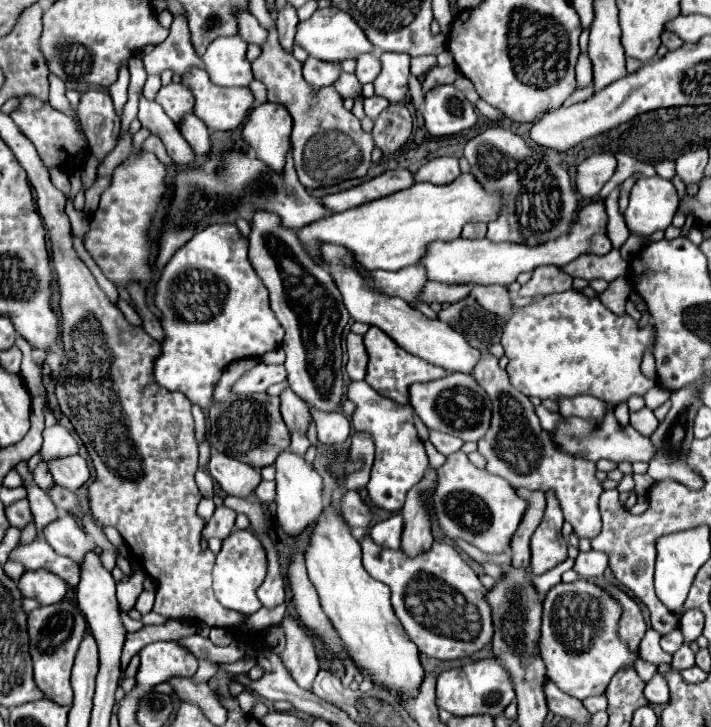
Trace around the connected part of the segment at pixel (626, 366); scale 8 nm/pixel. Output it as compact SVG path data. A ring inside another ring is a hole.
M576 290L536 296L530 306L516 308L502 334L502 346L510 360L506 372L510 376L512 386L524 396L536 396L540 400L560 400L578 394L590 394L600 400L606 400L612 406L628 402L628 398L634 394L644 396L654 386L654 382L648 380L640 370L640 362L644 354L654 348L654 342L656 332L650 324L640 328L638 322L628 314L616 316L614 312L610 312L598 296L586 298Z

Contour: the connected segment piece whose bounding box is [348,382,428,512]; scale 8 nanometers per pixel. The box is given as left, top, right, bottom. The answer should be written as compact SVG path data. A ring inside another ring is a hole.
M352 382L348 386L348 398L356 404L356 412L352 414L354 432L368 434L376 446L374 466L366 484L368 496L376 508L400 512L406 492L422 480L428 468L428 456L414 426L414 410L410 404L396 404L394 400L380 396L366 382Z

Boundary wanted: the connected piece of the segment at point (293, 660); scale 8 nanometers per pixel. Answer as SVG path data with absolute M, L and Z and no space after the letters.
M290 614L284 616L282 626L286 636L286 646L278 656L280 660L284 660L284 666L288 666L288 672L292 672L292 678L296 680L296 684L300 684L300 688L304 690L310 690L320 670L312 636Z

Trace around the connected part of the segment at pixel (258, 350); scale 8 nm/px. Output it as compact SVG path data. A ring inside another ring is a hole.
M212 224L184 244L164 266L164 272L156 282L154 304L162 314L160 324L164 330L160 356L154 360L154 378L162 388L182 392L200 408L208 406L212 388L230 362L240 358L260 358L266 352L280 348L284 340L284 328L270 310L268 290L248 260L248 240L242 238L234 224Z

